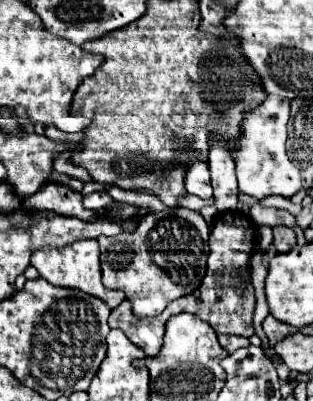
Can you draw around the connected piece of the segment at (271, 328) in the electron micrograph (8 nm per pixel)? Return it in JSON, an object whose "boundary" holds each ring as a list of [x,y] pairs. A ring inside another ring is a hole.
{"boundary":[[[267,315],[267,317],[265,317],[265,321],[263,321],[263,329],[265,329],[265,333],[267,333],[267,337],[269,337],[270,341],[269,346],[272,351],[271,353],[267,353],[267,358],[270,360],[277,356],[274,351],[275,343],[277,343],[279,339],[283,339],[285,335],[291,335],[297,332],[295,327],[287,325],[287,323],[279,321],[279,319],[275,319],[273,315]]]}

